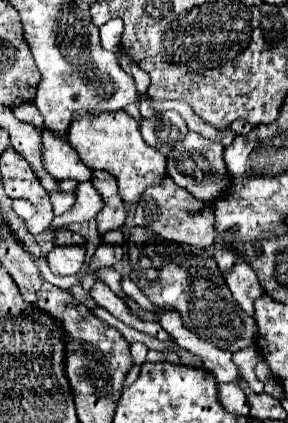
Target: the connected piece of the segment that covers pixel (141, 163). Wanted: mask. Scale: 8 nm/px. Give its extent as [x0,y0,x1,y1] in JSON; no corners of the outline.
[69,112,167,204]

